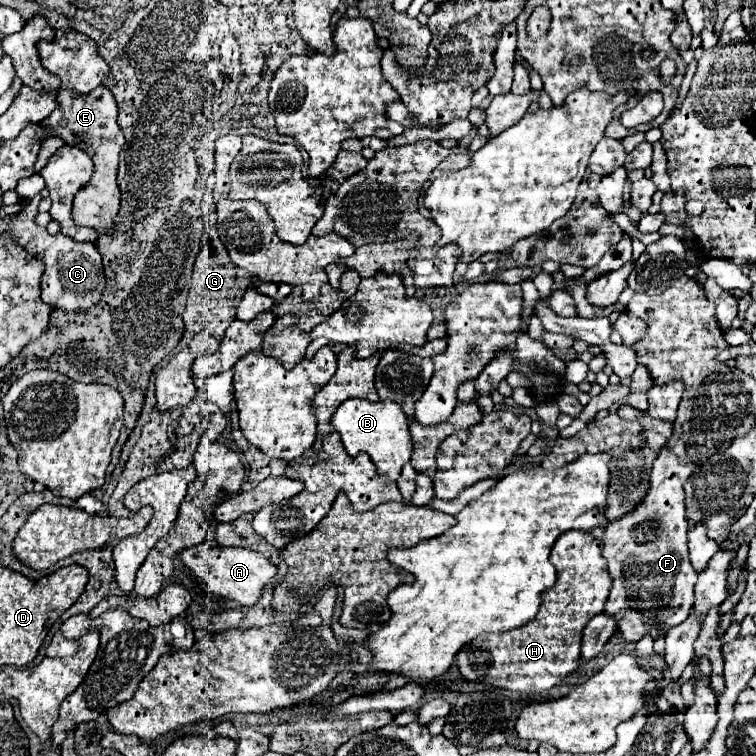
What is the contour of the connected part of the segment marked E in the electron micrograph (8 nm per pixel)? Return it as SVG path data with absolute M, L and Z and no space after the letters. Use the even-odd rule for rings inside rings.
M99 86L89 94L75 94L61 90L57 96L57 108L41 122L41 128L49 128L51 136L59 136L65 144L83 144L81 148L93 160L93 176L85 188L81 188L73 200L73 222L77 226L89 226L97 232L109 232L119 212L119 186L117 186L117 164L119 152L125 144L125 136L117 124L117 104L109 88Z

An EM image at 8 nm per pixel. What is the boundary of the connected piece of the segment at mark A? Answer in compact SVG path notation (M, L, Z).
M209 534L201 544L185 548L179 558L207 585L210 594L235 600L243 606L253 606L261 598L263 586L277 574L277 566L271 564L263 554L247 548L221 548L213 542L213 534Z

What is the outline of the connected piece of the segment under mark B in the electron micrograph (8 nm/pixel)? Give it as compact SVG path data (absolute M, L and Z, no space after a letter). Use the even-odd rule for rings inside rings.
M361 398L345 400L335 410L331 424L341 434L341 442L347 454L353 456L359 452L367 452L375 462L379 474L383 474L387 480L397 480L401 468L411 458L413 442L409 434L409 420L393 400L381 400L381 402L369 402Z

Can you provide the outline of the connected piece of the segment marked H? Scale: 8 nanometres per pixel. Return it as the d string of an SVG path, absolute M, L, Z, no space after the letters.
M581 530L561 534L549 560L557 568L557 582L545 590L545 596L541 596L537 616L525 624L525 628L513 630L511 634L517 636L511 636L511 642L501 642L505 646L503 650L497 648L497 658L501 660L491 662L487 674L481 678L483 684L533 694L553 688L579 668L583 628L593 616L603 612L605 598L609 596L611 578L607 572L607 560L601 556L601 540L591 532Z

